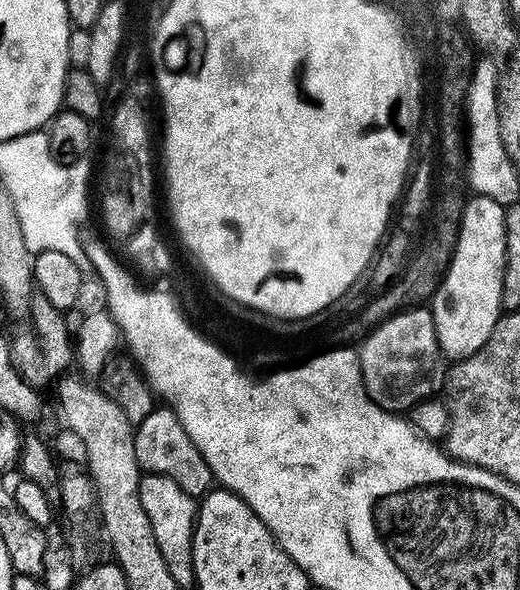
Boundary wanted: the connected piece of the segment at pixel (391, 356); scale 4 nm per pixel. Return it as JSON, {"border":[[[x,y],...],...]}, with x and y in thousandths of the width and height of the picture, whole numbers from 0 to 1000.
{"border":[[[785,520],[765,531],[758,531],[746,544],[737,544],[729,551],[719,553],[708,563],[706,569],[698,573],[694,583],[688,586],[687,597],[690,600],[690,619],[698,624],[698,647],[706,656],[708,666],[713,675],[719,676],[735,693],[746,697],[783,697],[788,695],[792,686],[798,686],[806,680],[815,680],[819,673],[838,671],[846,664],[844,658],[854,658],[856,653],[856,632],[852,639],[852,612],[856,614],[854,600],[844,590],[844,576],[840,575],[840,554],[833,547],[833,534],[827,522],[821,520]]]}

